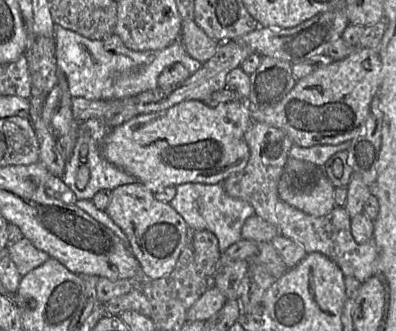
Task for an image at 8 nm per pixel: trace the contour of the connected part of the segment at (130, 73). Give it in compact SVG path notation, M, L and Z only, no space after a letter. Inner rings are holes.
M56 24L53 38L56 68L66 76L73 98L112 100L135 96L157 88L157 79L168 66L180 63L193 74L203 64L188 55L180 39L162 50L133 51L116 34L103 40L90 40Z

